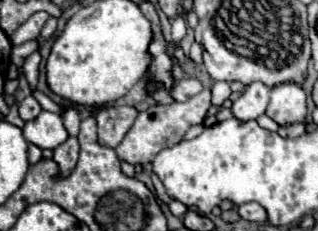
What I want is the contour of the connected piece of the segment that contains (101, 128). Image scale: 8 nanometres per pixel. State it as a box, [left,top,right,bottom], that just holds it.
[96,106,138,148]

